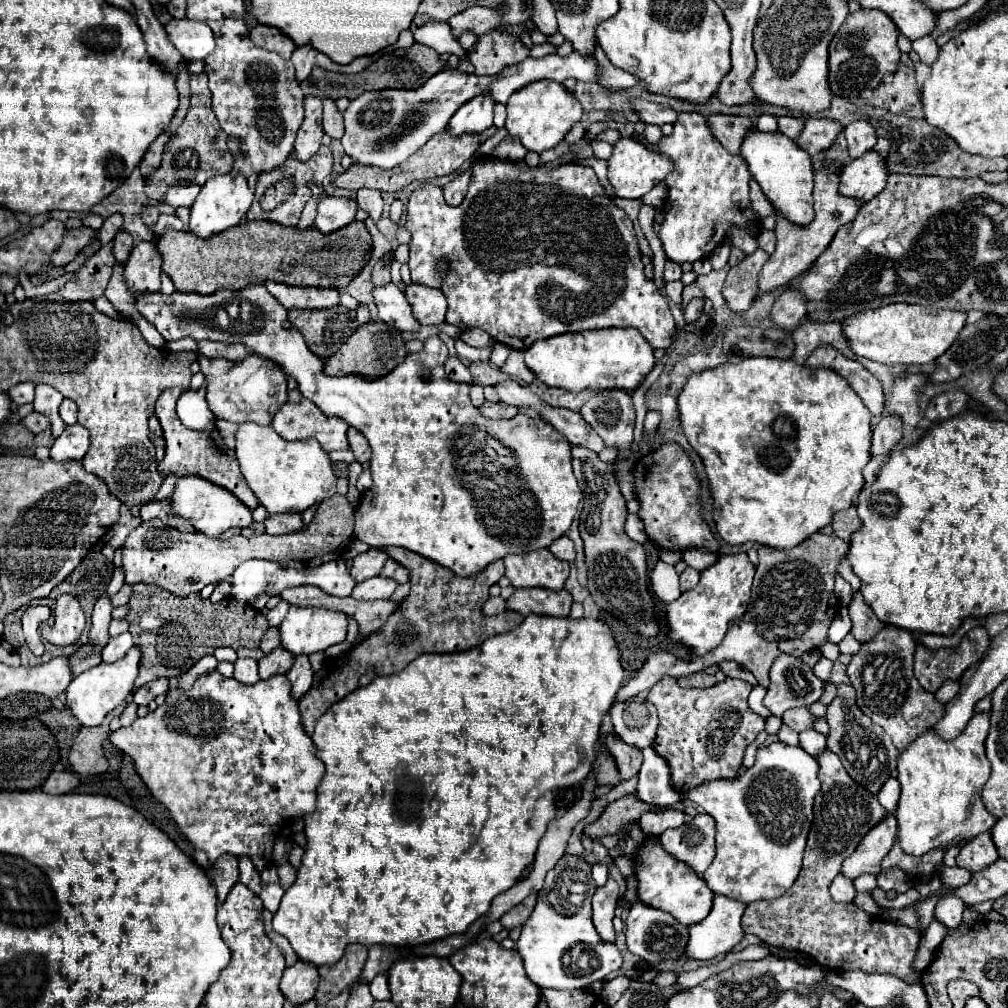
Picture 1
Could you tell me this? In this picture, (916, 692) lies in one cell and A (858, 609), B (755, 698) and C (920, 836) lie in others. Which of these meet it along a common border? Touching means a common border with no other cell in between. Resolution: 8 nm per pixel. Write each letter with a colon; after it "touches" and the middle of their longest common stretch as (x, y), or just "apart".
A: touches (874, 636)
B: apart
C: touches (915, 738)

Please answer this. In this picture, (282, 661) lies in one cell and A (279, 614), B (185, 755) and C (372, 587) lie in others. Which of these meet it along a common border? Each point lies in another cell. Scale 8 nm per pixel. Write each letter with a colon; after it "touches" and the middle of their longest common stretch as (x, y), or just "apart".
A: apart
B: touches (272, 675)
C: apart

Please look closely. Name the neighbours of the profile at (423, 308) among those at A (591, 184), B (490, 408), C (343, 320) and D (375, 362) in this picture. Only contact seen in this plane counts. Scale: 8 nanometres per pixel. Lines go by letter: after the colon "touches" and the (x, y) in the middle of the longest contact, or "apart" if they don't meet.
A: touches (440, 290)
B: apart
C: apart
D: apart

